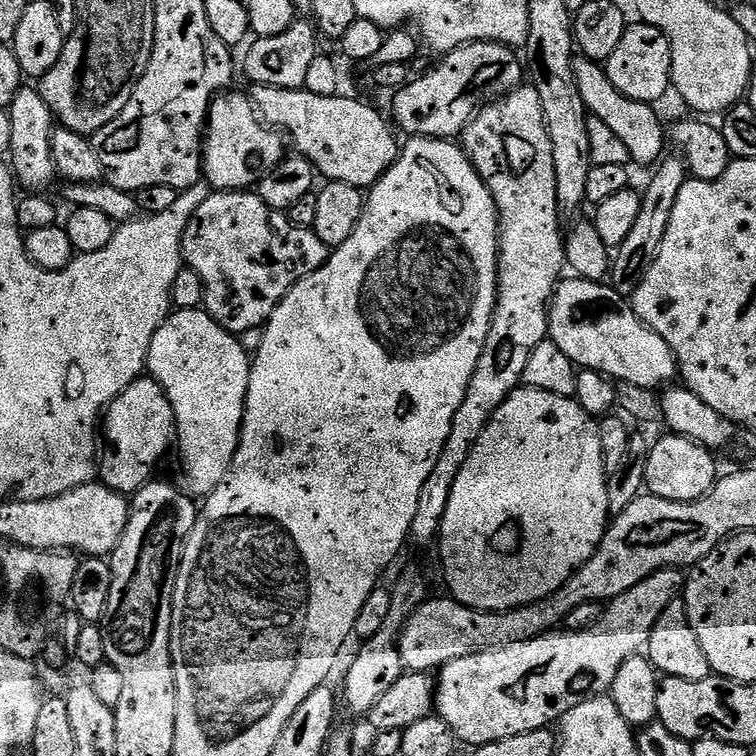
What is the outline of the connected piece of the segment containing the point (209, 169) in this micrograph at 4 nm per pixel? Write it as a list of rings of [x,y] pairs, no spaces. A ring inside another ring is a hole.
[[[228,90],[212,101],[202,149],[202,176],[222,192],[252,190],[263,176],[285,159],[286,140],[277,129],[264,123],[247,95]]]

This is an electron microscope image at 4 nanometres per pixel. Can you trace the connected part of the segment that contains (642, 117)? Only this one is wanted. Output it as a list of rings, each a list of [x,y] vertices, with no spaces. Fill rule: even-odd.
[[[577,59],[574,63],[574,78],[578,82],[582,102],[588,107],[589,113],[606,122],[606,126],[610,126],[610,130],[618,134],[618,139],[626,145],[626,150],[630,150],[633,165],[652,163],[655,165],[665,155],[666,124],[664,128],[653,105],[643,104],[623,96],[608,80],[607,71],[595,60]]]

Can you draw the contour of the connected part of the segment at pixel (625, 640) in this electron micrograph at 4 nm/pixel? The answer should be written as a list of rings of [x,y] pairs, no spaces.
[[[664,568],[638,582],[638,586],[626,590],[626,594],[618,594],[618,598],[607,601],[604,617],[590,626],[590,630],[553,630],[530,642],[514,642],[514,646],[509,648],[495,648],[470,654],[466,658],[454,658],[454,662],[439,669],[434,680],[435,715],[441,716],[446,726],[452,728],[461,745],[472,744],[473,749],[502,738],[514,738],[514,734],[526,734],[555,725],[583,700],[590,696],[603,696],[611,689],[614,678],[618,678],[618,670],[622,670],[622,662],[631,656],[641,655],[647,649],[654,622],[658,622],[658,618],[662,618],[662,610],[666,610],[666,606],[681,595],[685,583],[683,571]]]

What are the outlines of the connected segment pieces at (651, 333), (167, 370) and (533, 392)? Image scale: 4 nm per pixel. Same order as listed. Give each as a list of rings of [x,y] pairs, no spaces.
[[[561,279],[552,296],[548,309],[548,334],[558,346],[558,350],[562,350],[562,354],[566,354],[566,358],[570,358],[570,362],[575,364],[577,369],[600,372],[613,382],[634,382],[634,386],[653,390],[663,389],[677,379],[676,359],[670,346],[666,346],[666,338],[662,338],[654,329],[642,323],[631,303],[625,296],[616,292],[611,283],[568,279]]]
[[[203,307],[173,311],[150,342],[147,371],[163,386],[176,415],[175,439],[180,444],[180,460],[184,463],[183,487],[193,497],[206,498],[226,478],[232,459],[240,449],[240,432],[244,428],[244,407],[250,386],[252,360],[243,343],[227,332]]]
[[[521,386],[510,393],[506,402],[502,402],[502,406],[494,414],[494,418],[490,418],[486,430],[482,430],[462,470],[458,470],[458,478],[454,478],[454,486],[450,490],[450,502],[446,502],[446,514],[440,523],[438,549],[440,548],[440,560],[444,563],[444,580],[452,591],[449,592],[451,599],[474,610],[509,612],[511,608],[521,608],[547,596],[553,596],[596,553],[596,547],[600,545],[604,533],[608,531],[610,523],[608,477],[609,473],[604,470],[602,438],[597,417],[582,410],[580,403],[573,397],[550,394],[550,390]]]

